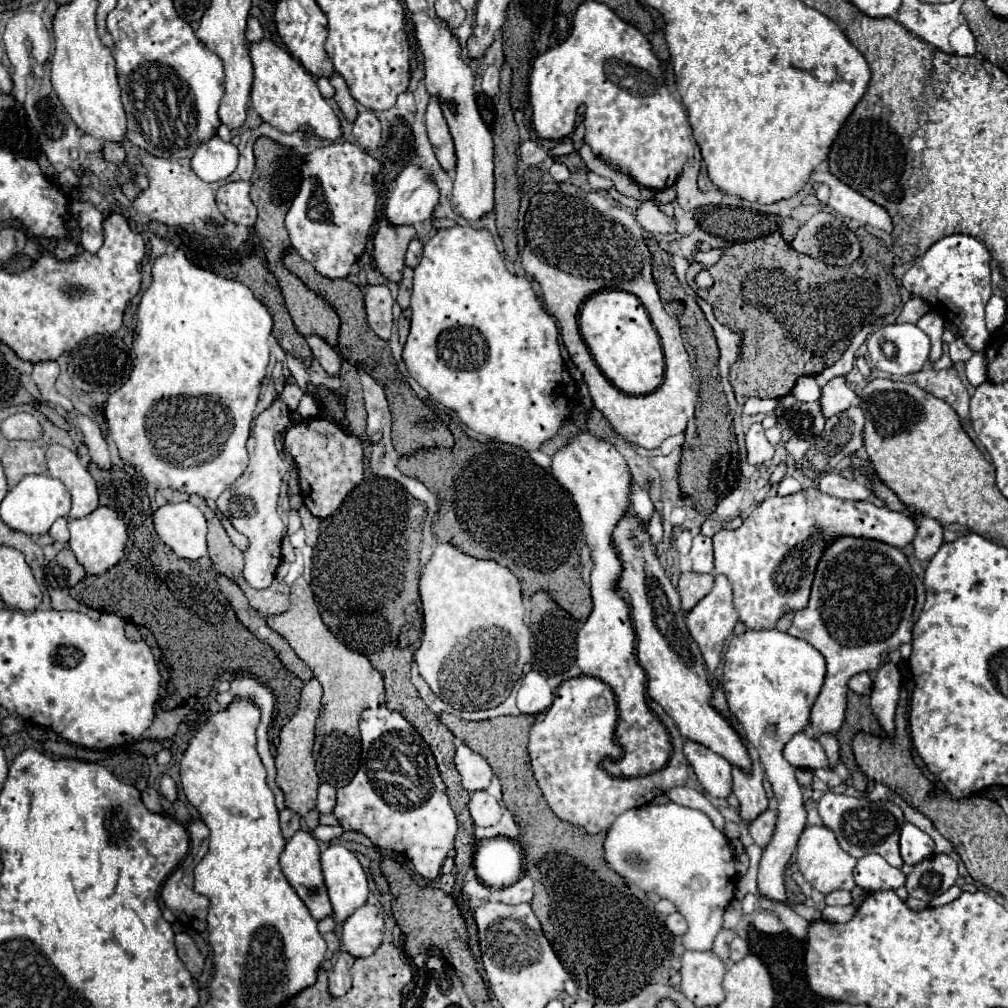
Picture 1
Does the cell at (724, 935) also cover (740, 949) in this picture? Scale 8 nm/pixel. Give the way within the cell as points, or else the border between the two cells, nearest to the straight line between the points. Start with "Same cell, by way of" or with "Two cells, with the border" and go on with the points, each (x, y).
Two cells, with the border (731, 963), (729, 957), (729, 947), (732, 943), (732, 940), (739, 933)

